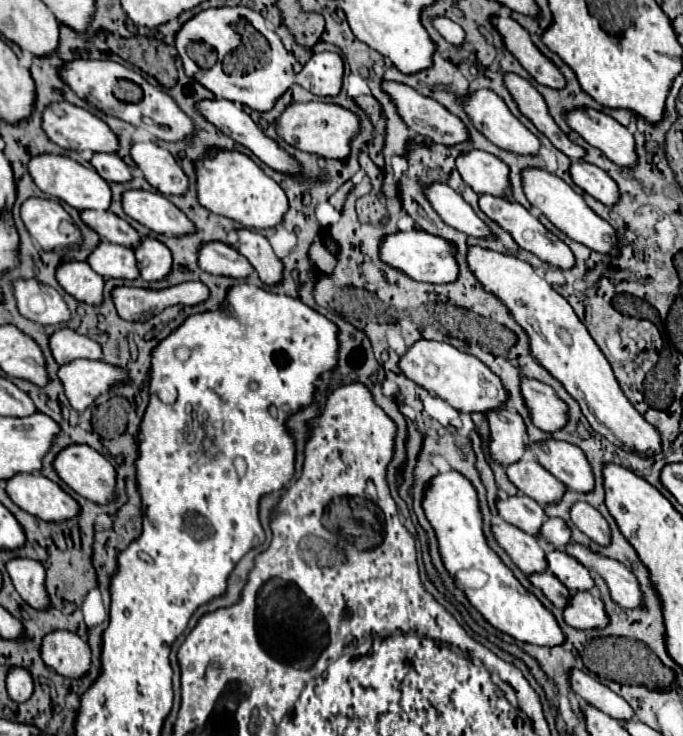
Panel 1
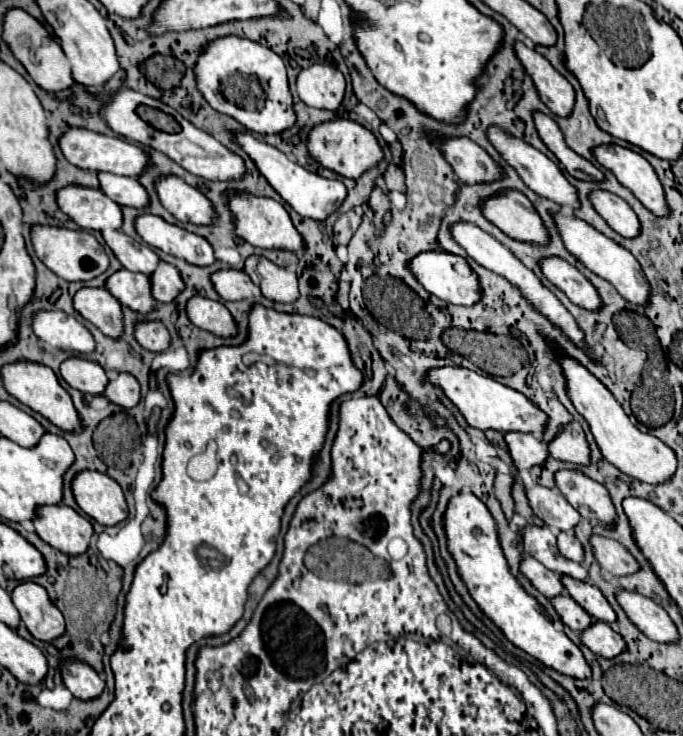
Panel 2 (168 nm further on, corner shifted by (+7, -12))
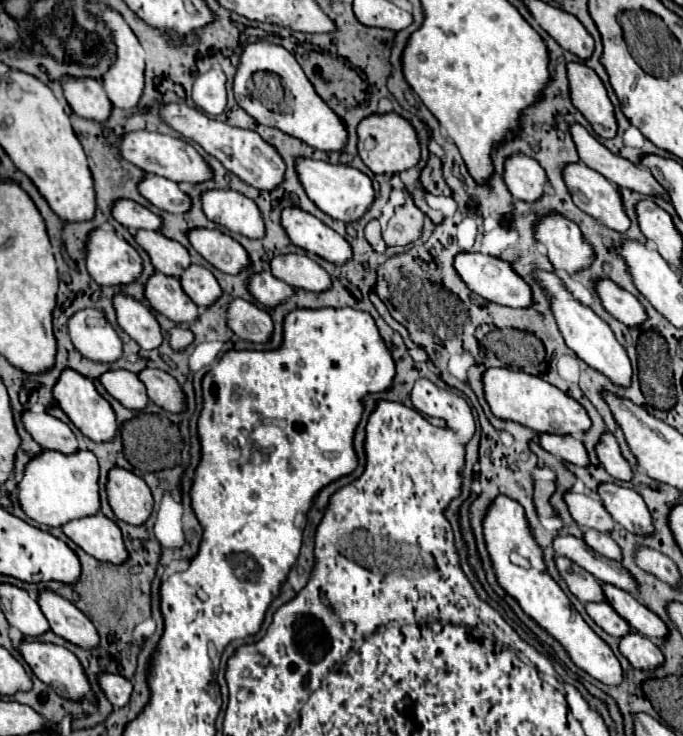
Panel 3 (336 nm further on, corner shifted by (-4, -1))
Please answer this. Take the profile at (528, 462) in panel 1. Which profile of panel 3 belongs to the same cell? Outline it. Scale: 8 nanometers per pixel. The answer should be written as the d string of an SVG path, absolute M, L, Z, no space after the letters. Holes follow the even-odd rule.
M565 491L563 499L577 525L591 527L597 531L611 531L613 519L605 511L601 499L595 493L583 495L583 493L575 493L575 491Z

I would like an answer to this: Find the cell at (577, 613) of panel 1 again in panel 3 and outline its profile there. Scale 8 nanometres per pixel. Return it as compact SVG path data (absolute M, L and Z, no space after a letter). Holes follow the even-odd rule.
M629 631L619 639L619 651L637 669L655 669L663 663L659 647L639 631Z

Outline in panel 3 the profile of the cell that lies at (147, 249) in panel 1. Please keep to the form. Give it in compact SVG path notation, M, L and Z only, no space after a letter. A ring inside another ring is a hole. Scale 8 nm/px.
M189 265L187 269L183 269L179 283L181 283L181 289L185 291L185 295L197 307L207 307L221 295L221 287L217 285L215 277L211 275L209 269L205 269L201 265Z

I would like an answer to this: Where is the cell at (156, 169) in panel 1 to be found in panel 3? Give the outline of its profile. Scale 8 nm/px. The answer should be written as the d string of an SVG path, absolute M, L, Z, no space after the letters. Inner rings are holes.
M231 189L205 191L201 193L201 205L209 221L229 231L235 231L253 239L263 237L265 233L265 225L257 205L237 191L231 191Z

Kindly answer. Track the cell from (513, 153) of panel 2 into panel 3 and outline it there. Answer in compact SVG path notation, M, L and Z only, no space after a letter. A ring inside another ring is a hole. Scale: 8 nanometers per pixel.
M567 163L563 167L563 181L573 197L573 203L581 211L605 221L607 227L615 231L627 231L629 219L625 215L617 185L583 163Z

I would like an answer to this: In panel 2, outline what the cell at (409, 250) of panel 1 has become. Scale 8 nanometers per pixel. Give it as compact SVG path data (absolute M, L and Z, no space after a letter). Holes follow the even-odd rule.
M422 252L410 262L410 270L418 278L418 282L430 292L436 294L440 300L446 300L450 304L460 304L460 306L474 306L482 298L480 290L480 280L476 272L470 268L470 264L456 254L450 252Z

